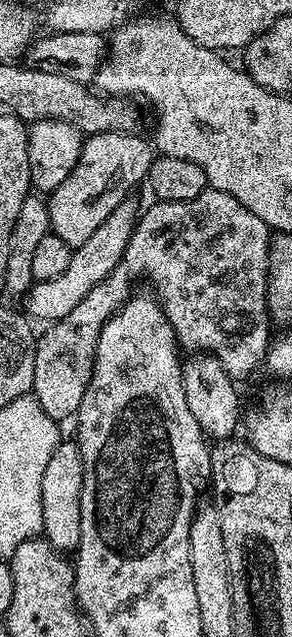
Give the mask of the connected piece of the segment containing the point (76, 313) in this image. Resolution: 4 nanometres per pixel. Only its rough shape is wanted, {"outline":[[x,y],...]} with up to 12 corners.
{"outline":[[213,188],[139,215],[118,266],[36,342],[71,421],[102,326],[148,278],[185,351],[266,356],[271,228]]}

